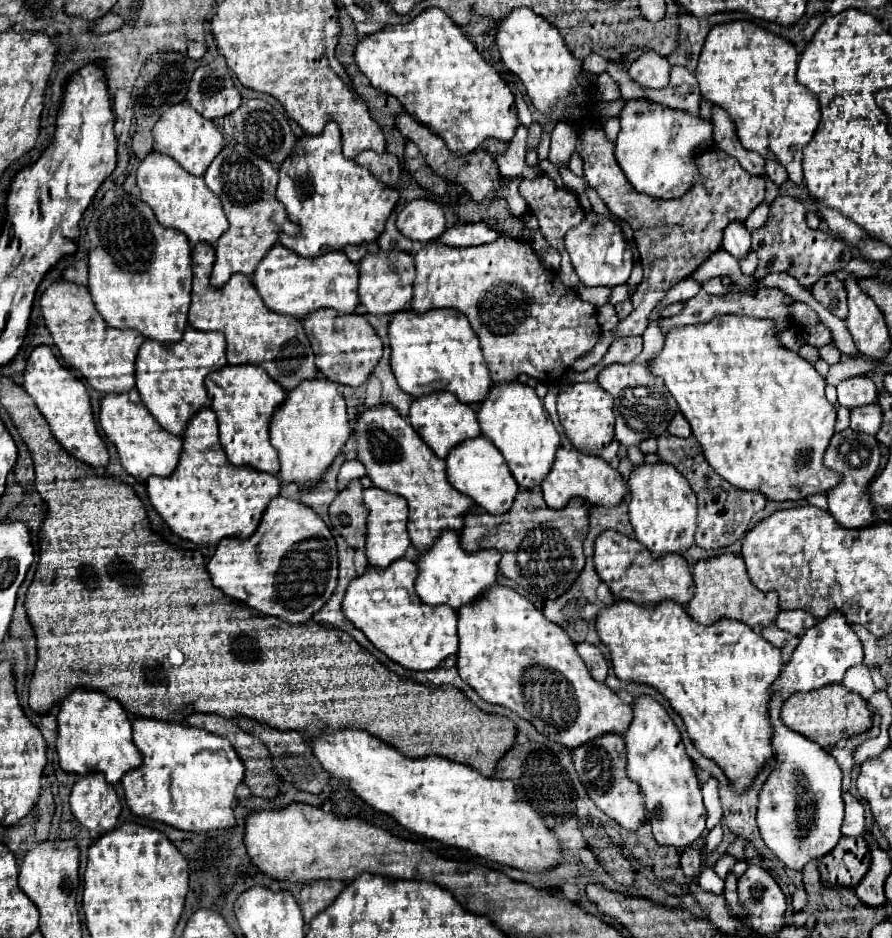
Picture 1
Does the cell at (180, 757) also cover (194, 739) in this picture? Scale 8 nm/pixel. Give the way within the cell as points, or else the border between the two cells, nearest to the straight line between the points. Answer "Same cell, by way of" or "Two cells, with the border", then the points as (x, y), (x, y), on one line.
Same cell, by way of (186, 748)

